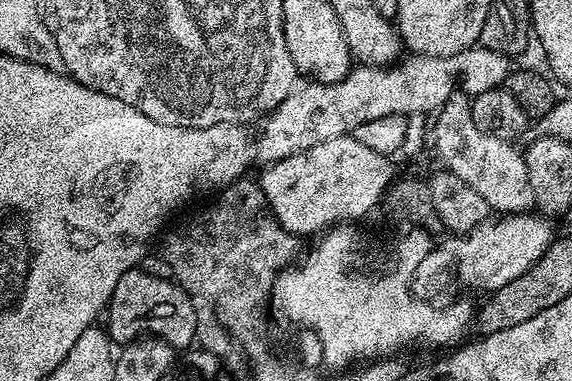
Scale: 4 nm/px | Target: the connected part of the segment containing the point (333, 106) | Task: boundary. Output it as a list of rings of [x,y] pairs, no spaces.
[[[473,46],[449,56],[408,54],[394,66],[356,66],[342,82],[333,84],[301,83],[259,125],[260,136],[258,132],[255,137],[257,157],[264,159],[265,165],[272,164],[275,160],[290,158],[290,154],[310,150],[310,146],[318,146],[318,142],[326,142],[326,138],[355,133],[362,122],[386,118],[386,114],[406,117],[411,117],[412,112],[435,114],[450,94],[465,92],[471,98],[501,87],[508,79],[508,64],[509,57]]]

